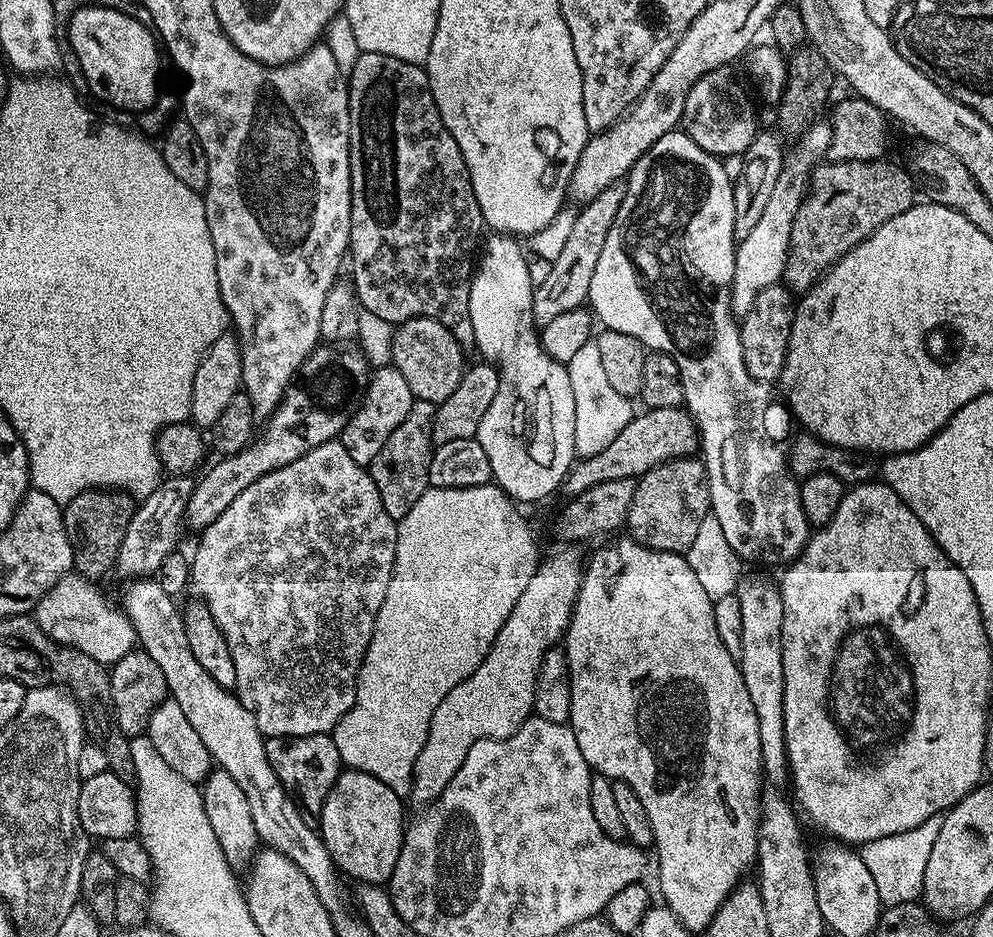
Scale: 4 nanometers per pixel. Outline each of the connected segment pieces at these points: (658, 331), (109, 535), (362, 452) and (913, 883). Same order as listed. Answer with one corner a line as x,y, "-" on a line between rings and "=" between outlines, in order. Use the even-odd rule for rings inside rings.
682,130
667,132
638,158
638,162
632,167
626,177
628,189
622,198
622,206
618,206
618,218
614,218
614,226
610,226
610,234
606,234
606,246
602,246
602,255
598,258
598,266
594,270
594,279
590,281
587,303
594,313
597,321
610,330
618,330
618,334
630,334
630,338
638,338
645,349
661,352
674,362
678,362
678,370
684,387
683,407
687,409
696,424
699,433
699,455
708,475
708,484
711,494
711,511
721,523
722,534
730,548
740,556
741,561
758,562
760,564
787,565
795,560
803,552
810,535
810,525
802,510
800,485
797,477
793,476
788,468
788,454
790,451
789,440
793,435
794,417
787,403
780,402
775,408
772,405
772,384
763,384
755,380
746,370
746,364
742,358
742,338
737,317
732,315
732,283
734,282
734,258
736,257
737,241
734,238
734,181
728,176
723,163
717,157
706,154
694,138
690,138
=
92,488
63,505
64,525
70,538
75,571
96,582
99,576
115,569
118,550
122,546
122,538
126,538
126,526
130,526
130,518
136,512
136,506
137,501
128,493
107,488
=
396,367
375,369
369,375
368,389
364,395
364,401
360,403
360,409
352,415
348,425
340,431
338,439
342,446
346,446
346,454
350,454
354,462
371,466
378,455
378,450
386,446
386,438
390,438
390,434
398,430
402,418
410,414
413,399
410,385
406,382
406,378
402,378
402,374
=
943,815
926,818
926,822
922,822
922,826
914,826
914,830
866,842
859,849
862,862
866,862
870,875
874,877
874,886
878,886
881,905
910,903
921,899
926,878
926,861
930,858
930,850
938,839
938,830
942,830
943,821

